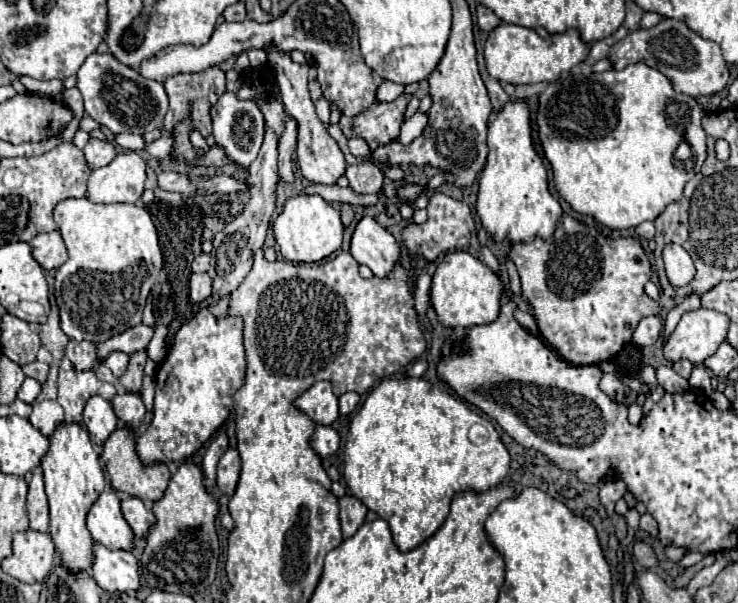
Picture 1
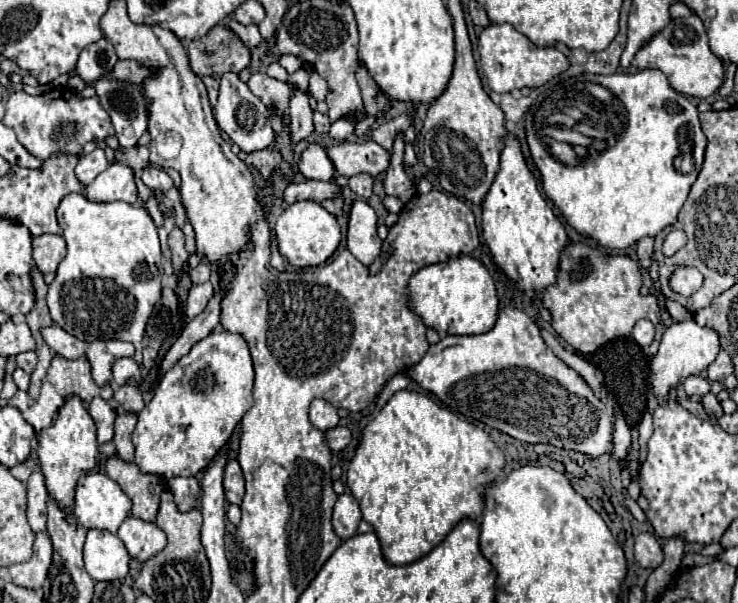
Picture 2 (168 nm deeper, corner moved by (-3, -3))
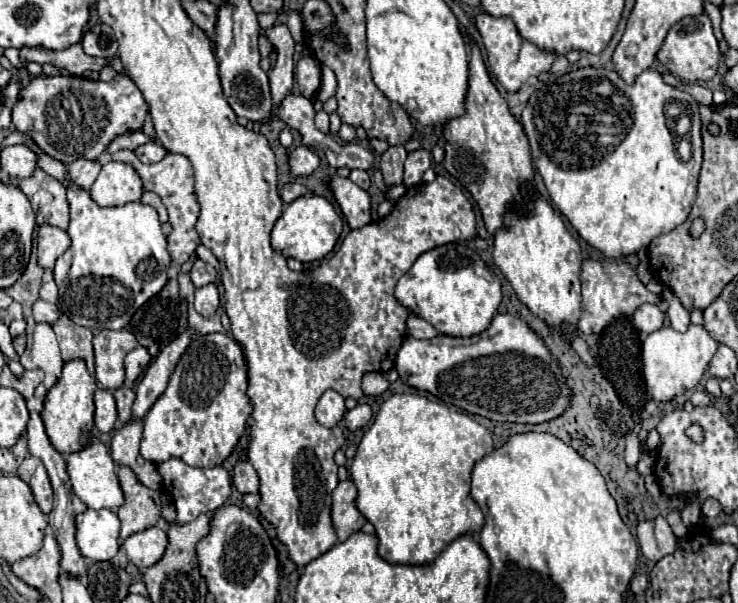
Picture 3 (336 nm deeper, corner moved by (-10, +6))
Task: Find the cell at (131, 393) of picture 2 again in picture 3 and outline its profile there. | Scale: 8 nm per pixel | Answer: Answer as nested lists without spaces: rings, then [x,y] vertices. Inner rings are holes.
[[[120,386],[118,390],[112,392],[114,394],[114,400],[116,400],[116,406],[118,406],[118,420],[120,422],[128,422],[132,418],[132,404],[136,400],[136,394],[132,388],[128,386]]]

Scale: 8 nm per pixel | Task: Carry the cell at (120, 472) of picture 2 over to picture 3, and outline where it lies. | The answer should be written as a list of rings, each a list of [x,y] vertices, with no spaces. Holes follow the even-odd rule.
[[[118,466],[118,480],[124,488],[124,506],[118,510],[118,518],[122,522],[120,540],[128,538],[132,532],[146,530],[156,526],[160,520],[160,502],[154,500],[156,494],[146,488],[138,476],[128,466]]]

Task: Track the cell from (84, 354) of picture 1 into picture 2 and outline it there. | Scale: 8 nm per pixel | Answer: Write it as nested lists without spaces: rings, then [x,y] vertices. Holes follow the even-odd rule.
[[[49,325],[49,327],[41,329],[41,335],[43,335],[45,343],[49,345],[49,349],[53,349],[57,355],[63,355],[67,359],[77,359],[85,353],[83,343],[77,337],[63,331],[59,325]]]

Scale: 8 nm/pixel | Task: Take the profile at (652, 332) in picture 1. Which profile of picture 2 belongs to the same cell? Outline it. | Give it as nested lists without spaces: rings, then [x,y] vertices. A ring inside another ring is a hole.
[[[641,319],[637,321],[637,325],[633,327],[633,339],[641,345],[641,347],[649,347],[653,343],[653,337],[655,337],[655,327],[649,319]]]

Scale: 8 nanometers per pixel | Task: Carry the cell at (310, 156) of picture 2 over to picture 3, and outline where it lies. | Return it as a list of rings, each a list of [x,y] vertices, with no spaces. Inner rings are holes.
[[[308,146],[294,148],[288,156],[288,162],[290,162],[290,170],[294,176],[310,176],[320,166],[320,158]]]

